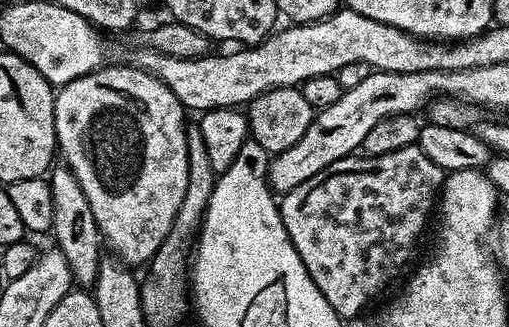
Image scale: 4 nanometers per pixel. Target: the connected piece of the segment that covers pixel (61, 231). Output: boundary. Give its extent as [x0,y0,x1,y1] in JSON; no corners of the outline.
[49,163,105,286]

